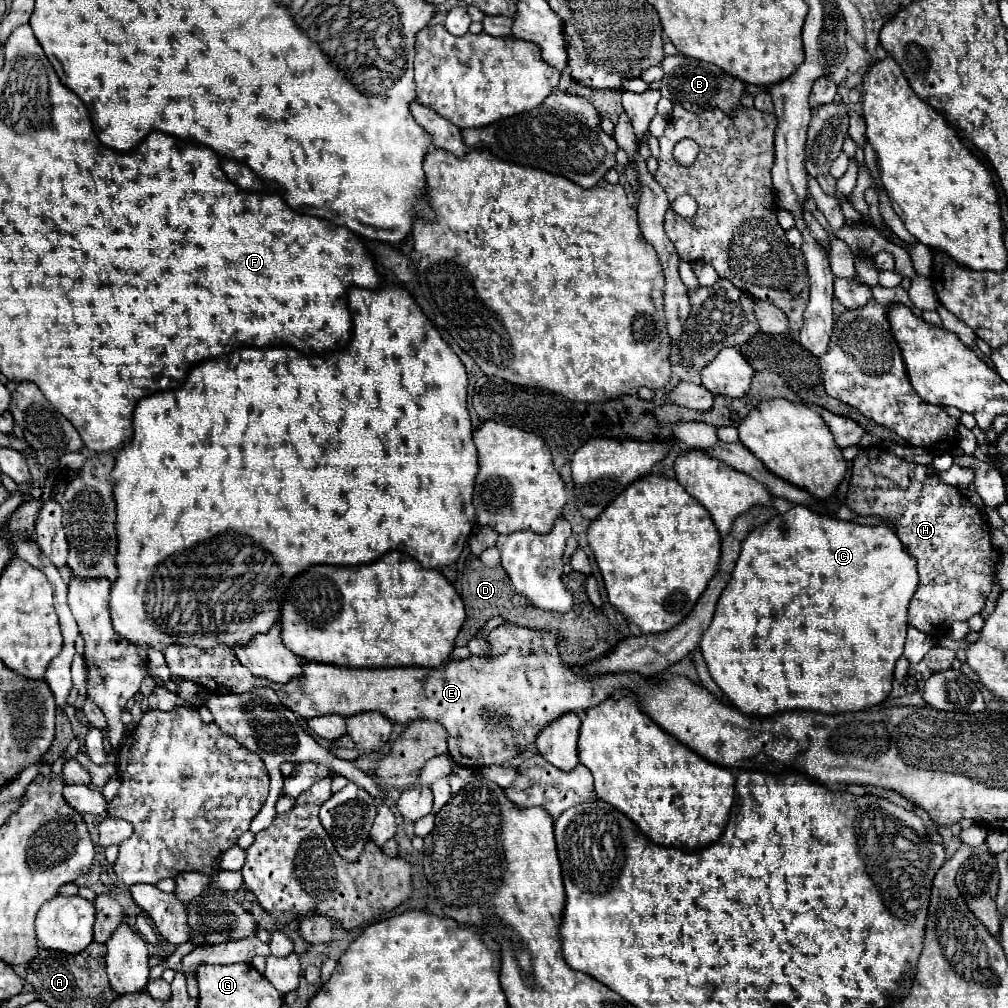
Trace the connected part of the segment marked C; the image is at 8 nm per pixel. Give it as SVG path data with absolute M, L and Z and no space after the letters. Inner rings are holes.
M793 506L785 514L779 514L767 524L751 530L743 540L741 556L733 568L731 580L727 582L725 590L719 596L713 622L701 636L699 648L701 648L703 660L709 668L711 678L729 698L730 703L749 716L773 716L777 712L787 712L787 710L837 714L837 712L863 710L863 708L875 706L883 702L891 690L895 662L903 654L903 642L907 632L907 606L917 590L917 580L919 576L917 576L915 560L903 550L901 540L887 526L883 524L863 526L863 524L817 514L807 506Z

